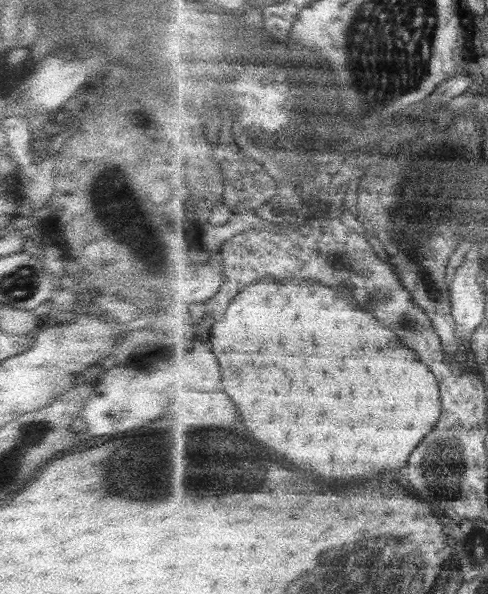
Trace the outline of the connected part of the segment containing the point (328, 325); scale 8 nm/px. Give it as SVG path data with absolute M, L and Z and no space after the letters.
M274 277L262 279L260 283L253 283L256 287L248 287L244 295L238 295L232 301L232 307L226 311L224 319L216 323L212 335L212 347L222 361L224 367L224 391L236 401L242 421L246 423L250 435L266 445L270 445L278 455L282 455L290 465L304 469L308 473L316 473L324 479L334 481L356 481L356 479L372 479L378 475L388 475L404 469L408 465L410 455L420 447L428 433L436 429L442 417L443 392L436 379L436 375L418 359L418 355L404 347L398 335L386 329L372 313L358 309L352 299L336 295L334 289L328 289L320 283L300 283L300 281L276 281Z

